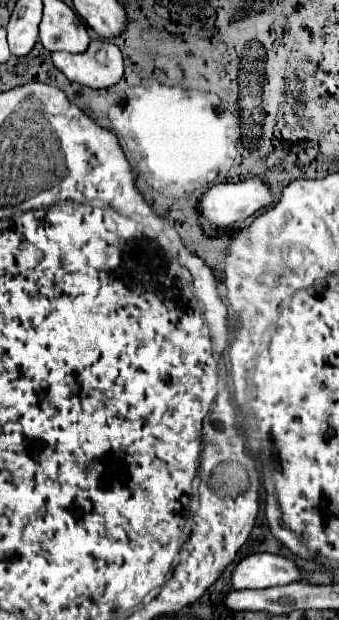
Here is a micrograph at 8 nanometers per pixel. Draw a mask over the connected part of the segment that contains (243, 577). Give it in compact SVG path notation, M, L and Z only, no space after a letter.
M251 554L235 566L231 588L271 588L297 580L301 580L301 574L291 560L275 554Z

